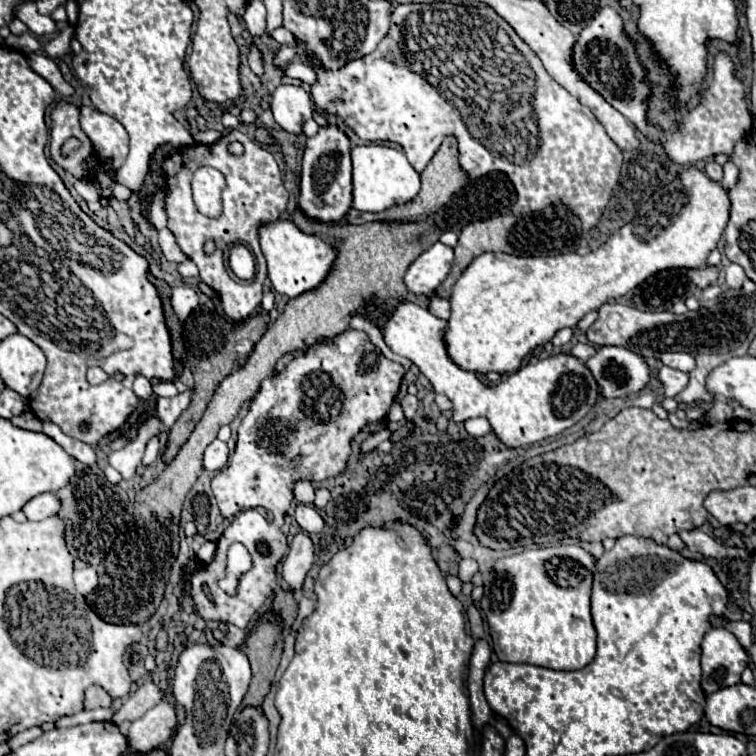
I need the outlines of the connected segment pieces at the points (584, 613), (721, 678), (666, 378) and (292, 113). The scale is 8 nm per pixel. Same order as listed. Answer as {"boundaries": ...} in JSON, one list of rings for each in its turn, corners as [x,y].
{"boundaries":[[[[567,544],[567,546],[551,546],[551,548],[537,548],[537,550],[525,550],[521,554],[515,556],[507,556],[501,558],[493,564],[489,576],[485,578],[483,584],[483,598],[479,602],[479,608],[483,610],[487,624],[489,624],[489,634],[491,634],[491,646],[497,654],[497,658],[501,662],[525,662],[525,664],[535,664],[535,666],[543,666],[543,668],[551,668],[551,670],[581,670],[585,668],[593,658],[595,658],[595,628],[593,628],[593,620],[591,620],[591,610],[589,610],[589,598],[591,598],[591,582],[593,582],[593,566],[595,560],[589,552],[585,552],[581,546],[577,544]]],[[[725,628],[709,630],[701,648],[701,688],[705,694],[713,694],[739,682],[741,672],[745,670],[745,658],[749,662],[749,656],[745,654],[735,634]]],[[[663,366],[663,368],[661,368],[659,380],[661,380],[663,386],[665,386],[665,396],[675,396],[675,394],[679,394],[679,392],[687,386],[687,382],[689,382],[689,378],[687,378],[685,372],[675,370],[675,368],[669,368],[669,366]]],[[[277,86],[273,92],[271,110],[283,130],[299,136],[303,132],[303,122],[311,118],[315,104],[311,94],[301,86]]]]}

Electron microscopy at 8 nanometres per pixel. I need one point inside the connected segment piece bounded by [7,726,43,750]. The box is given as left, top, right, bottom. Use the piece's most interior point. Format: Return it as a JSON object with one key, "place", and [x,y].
{"place":[26,736]}

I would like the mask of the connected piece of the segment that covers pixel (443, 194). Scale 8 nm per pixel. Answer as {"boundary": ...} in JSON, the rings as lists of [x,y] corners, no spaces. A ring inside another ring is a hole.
{"boundary":[[[447,136],[443,140],[443,144],[439,146],[439,150],[435,152],[435,156],[431,158],[431,162],[427,164],[427,168],[423,170],[421,174],[421,190],[419,194],[411,200],[411,202],[405,202],[405,204],[399,204],[399,206],[393,206],[393,208],[387,208],[383,212],[377,212],[377,214],[371,214],[371,212],[359,212],[355,208],[351,208],[345,218],[351,222],[351,224],[359,224],[359,222],[371,222],[371,220],[387,220],[387,222],[393,222],[393,220],[423,220],[431,214],[435,214],[459,188],[463,188],[467,184],[467,172],[459,166],[459,150],[457,150],[457,138],[455,136]]]}

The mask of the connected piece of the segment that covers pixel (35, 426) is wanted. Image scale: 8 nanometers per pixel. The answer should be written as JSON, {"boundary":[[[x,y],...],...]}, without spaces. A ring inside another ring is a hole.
{"boundary":[[[31,410],[23,412],[21,416],[11,418],[11,422],[13,422],[15,426],[19,426],[19,428],[25,428],[25,430],[33,430],[33,432],[39,432],[39,430],[41,430],[41,420],[39,420]]]}

